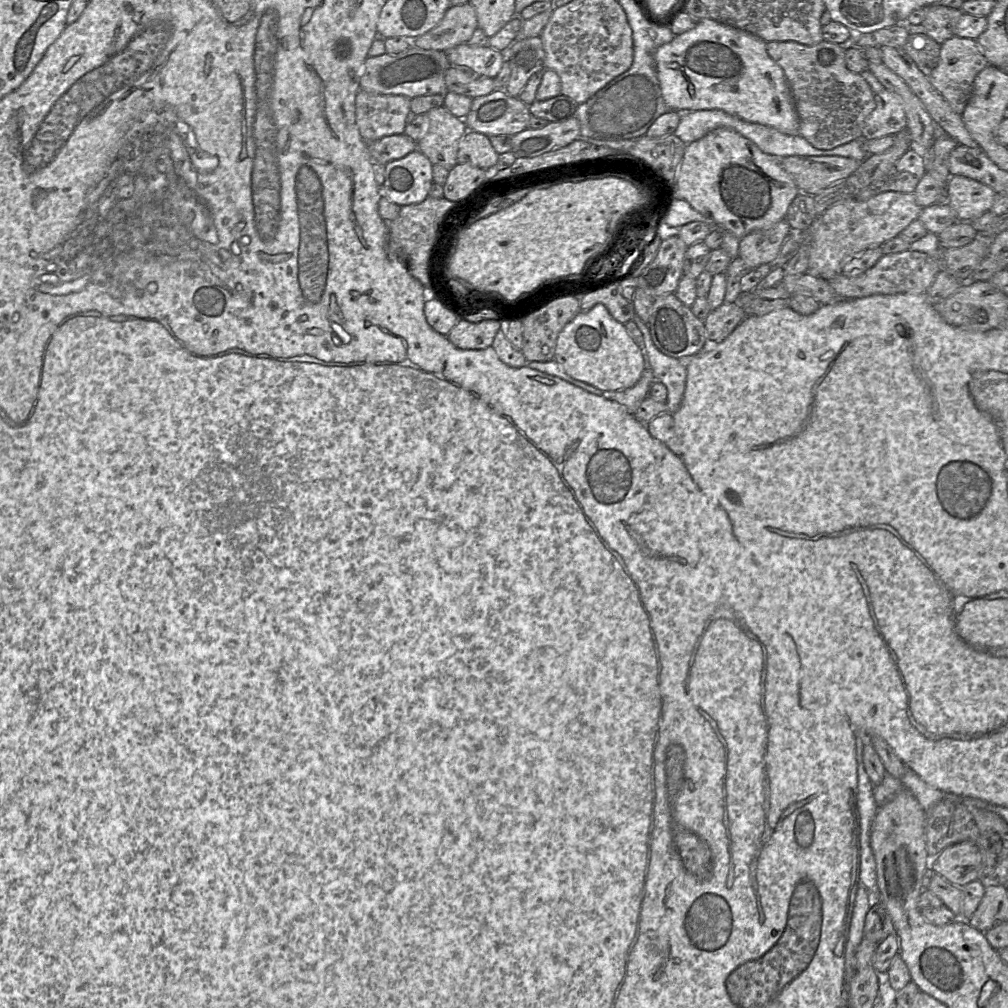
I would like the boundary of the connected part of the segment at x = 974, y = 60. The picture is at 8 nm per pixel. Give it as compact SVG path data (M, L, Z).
M953 36L941 44L939 63L929 75L929 79L952 109L962 114L971 95L975 77L988 65L976 40Z

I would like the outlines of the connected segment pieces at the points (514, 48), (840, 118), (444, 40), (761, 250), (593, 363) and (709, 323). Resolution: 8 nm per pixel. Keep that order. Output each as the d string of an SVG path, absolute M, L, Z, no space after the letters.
M540 37L515 40L505 53L511 67L511 75L506 93L518 97L529 78L540 70L545 70L545 51Z
M773 41L767 42L766 50L784 71L799 116L800 135L822 150L862 137L864 121L875 108L875 93L860 74L847 69L841 45L827 41L813 46Z
M463 3L450 6L434 28L411 41L420 49L445 52L466 43L477 27L473 6Z
M784 218L769 228L755 230L740 239L739 257L750 267L772 263L779 254L785 239L792 232Z
M603 304L580 311L559 333L554 360L572 378L602 391L634 386L648 368L643 351L630 337L624 324L616 321Z
M726 303L712 310L704 320L708 343L717 343L728 336L747 316L737 303Z

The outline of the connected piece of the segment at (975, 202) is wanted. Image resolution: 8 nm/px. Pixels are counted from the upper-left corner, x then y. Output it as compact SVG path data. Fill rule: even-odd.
M952 175L947 182L946 203L955 211L959 221L969 222L990 211L996 194L977 180Z

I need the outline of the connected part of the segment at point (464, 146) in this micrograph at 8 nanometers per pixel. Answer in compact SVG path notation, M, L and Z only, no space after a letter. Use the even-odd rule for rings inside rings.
M468 130L458 145L457 163L470 164L486 171L495 170L499 154L495 151L489 137Z

